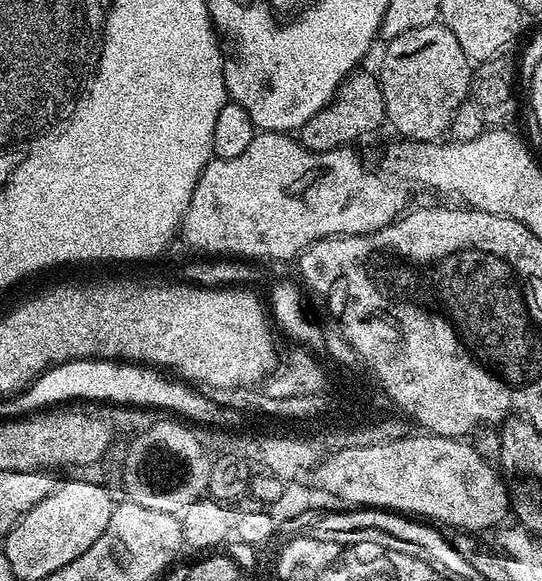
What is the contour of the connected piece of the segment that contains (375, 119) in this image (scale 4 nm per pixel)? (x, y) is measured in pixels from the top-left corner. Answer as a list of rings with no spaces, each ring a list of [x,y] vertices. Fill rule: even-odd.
[[[357,69],[340,83],[333,99],[306,125],[299,128],[298,138],[302,146],[311,151],[329,151],[355,144],[355,139],[372,135],[386,123],[386,105],[382,97],[380,80],[365,69]]]

